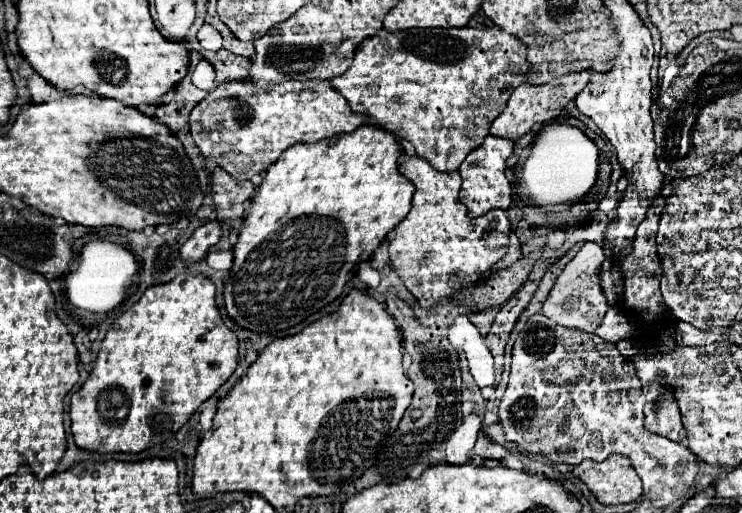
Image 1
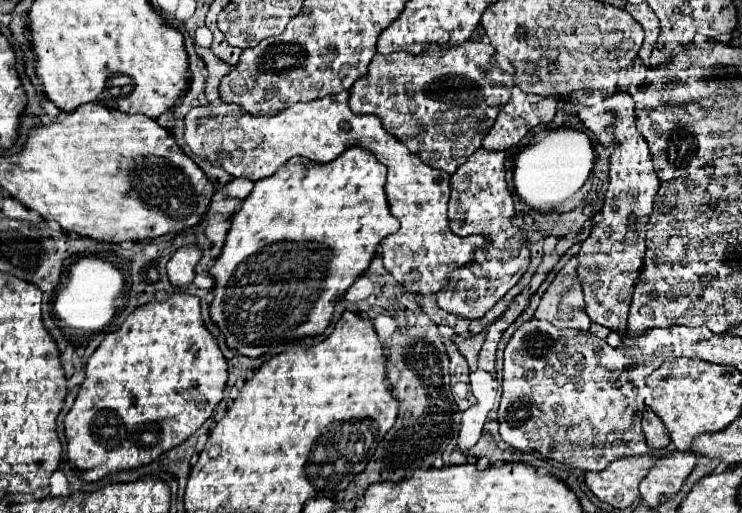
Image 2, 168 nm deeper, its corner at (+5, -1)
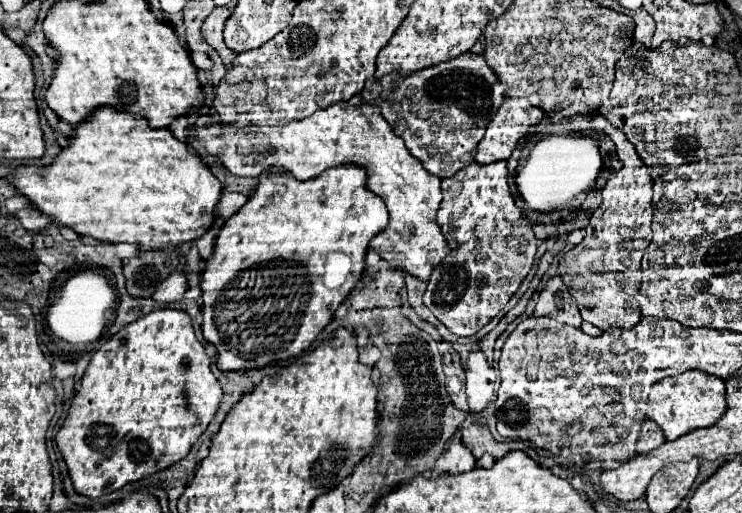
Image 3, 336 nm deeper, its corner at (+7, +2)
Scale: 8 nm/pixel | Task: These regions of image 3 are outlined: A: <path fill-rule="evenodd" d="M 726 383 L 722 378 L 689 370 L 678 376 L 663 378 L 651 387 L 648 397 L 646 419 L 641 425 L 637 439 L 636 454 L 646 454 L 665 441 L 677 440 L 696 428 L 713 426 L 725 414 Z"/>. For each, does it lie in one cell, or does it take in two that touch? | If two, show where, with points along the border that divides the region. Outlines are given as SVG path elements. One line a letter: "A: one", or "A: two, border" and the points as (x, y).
A: two, border (649, 420), (660, 429), (666, 440)

